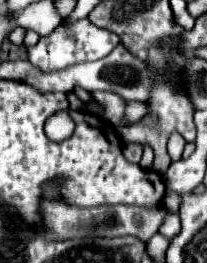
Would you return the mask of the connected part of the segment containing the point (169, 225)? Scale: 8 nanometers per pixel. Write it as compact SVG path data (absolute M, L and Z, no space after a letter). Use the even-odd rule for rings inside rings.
M167 212L167 218L163 222L163 226L159 228L159 232L167 238L167 240L173 240L173 236L177 236L177 232L181 230L181 222L179 222L179 214L171 214Z

